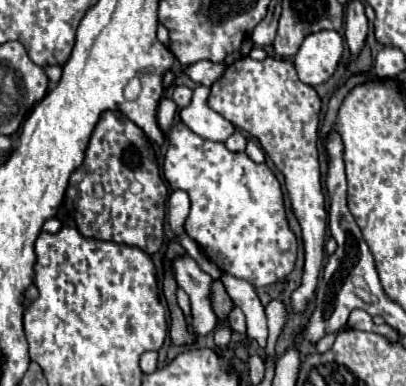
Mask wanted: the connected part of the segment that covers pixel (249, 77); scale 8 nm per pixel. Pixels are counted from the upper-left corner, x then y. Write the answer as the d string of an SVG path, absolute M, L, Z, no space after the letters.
M241 57L227 65L221 79L211 85L209 107L231 121L245 135L255 137L263 151L273 159L275 167L285 177L285 187L291 197L293 213L303 229L305 241L305 273L301 287L291 295L291 305L295 311L303 311L307 301L313 297L317 287L317 277L323 259L325 241L325 199L321 187L319 171L319 151L317 151L317 129L321 99L311 85L297 79L295 67L289 59L267 57L265 61L255 61L251 57Z

